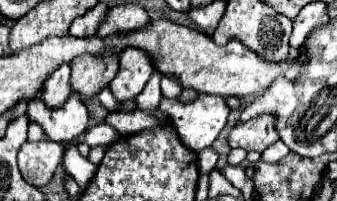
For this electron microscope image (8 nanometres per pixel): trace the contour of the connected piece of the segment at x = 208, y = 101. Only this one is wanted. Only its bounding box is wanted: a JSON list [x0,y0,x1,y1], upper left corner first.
[158,93,230,151]

